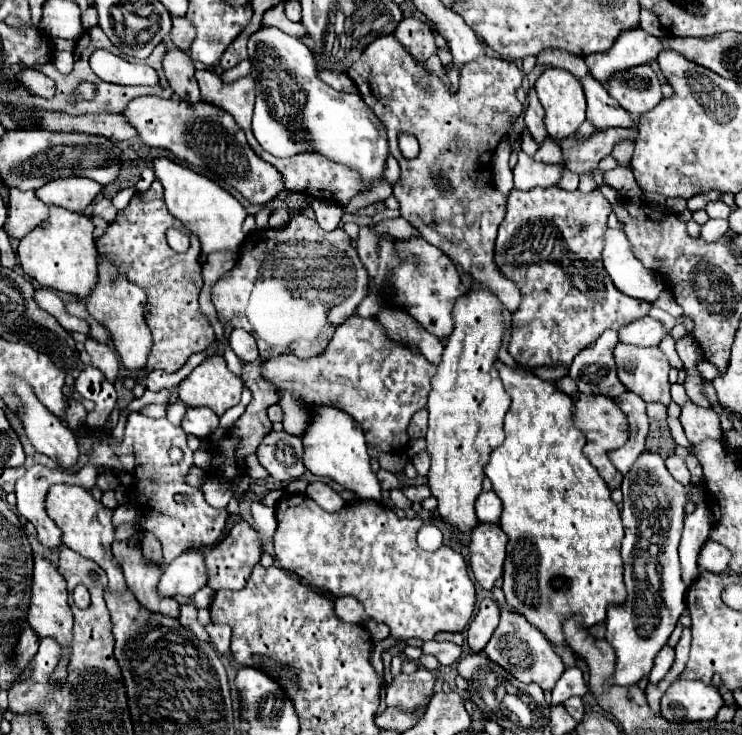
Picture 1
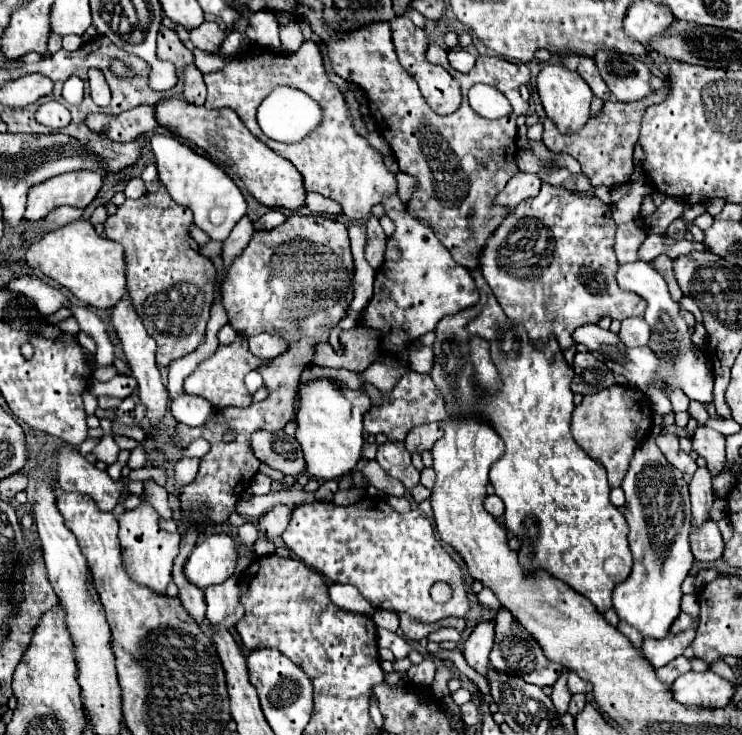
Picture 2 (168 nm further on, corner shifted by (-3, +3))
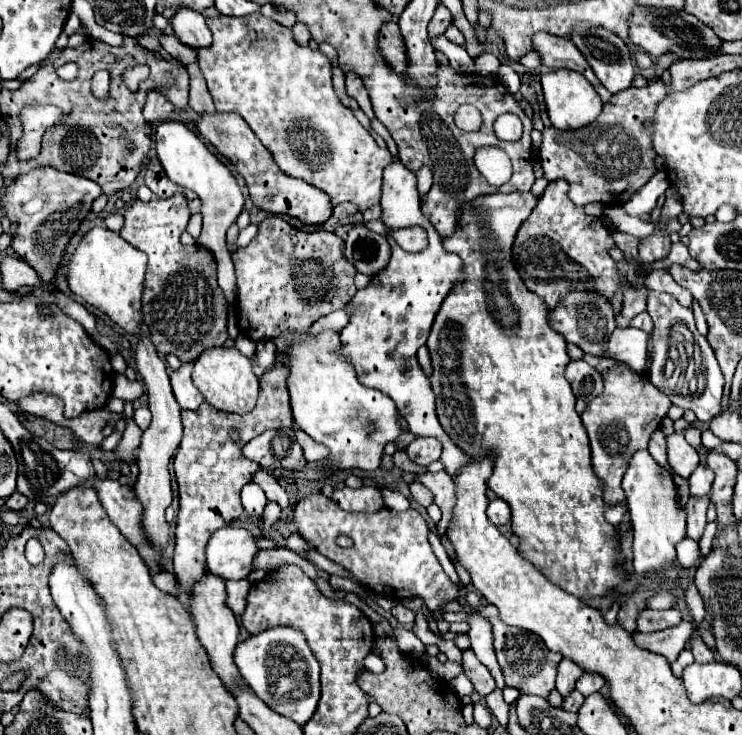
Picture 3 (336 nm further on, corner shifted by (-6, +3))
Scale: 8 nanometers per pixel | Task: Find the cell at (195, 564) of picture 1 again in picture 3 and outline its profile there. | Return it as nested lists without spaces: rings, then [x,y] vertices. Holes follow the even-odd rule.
[[[223,527],[207,543],[207,571],[223,579],[245,579],[259,553],[255,537],[241,527]]]

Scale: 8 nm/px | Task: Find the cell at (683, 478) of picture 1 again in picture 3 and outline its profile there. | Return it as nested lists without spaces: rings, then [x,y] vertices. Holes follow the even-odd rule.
[[[673,433],[667,437],[667,457],[677,475],[689,477],[699,465],[697,451],[685,441],[683,433]]]

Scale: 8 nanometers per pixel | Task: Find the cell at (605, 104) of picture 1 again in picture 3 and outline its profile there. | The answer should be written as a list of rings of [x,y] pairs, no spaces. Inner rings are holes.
[[[535,33],[533,51],[539,53],[541,65],[545,65],[549,69],[567,67],[571,71],[577,71],[577,73],[585,75],[585,79],[593,87],[599,85],[599,79],[595,77],[593,69],[589,67],[585,57],[579,53],[579,49],[569,39],[555,37],[555,35],[549,35],[549,33]]]

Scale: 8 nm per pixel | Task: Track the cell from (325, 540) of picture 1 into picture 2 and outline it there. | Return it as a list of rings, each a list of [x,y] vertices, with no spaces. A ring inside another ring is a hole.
[[[364,497],[362,501],[348,507],[340,507],[326,501],[314,501],[294,507],[292,519],[286,531],[282,533],[282,541],[294,557],[298,557],[302,563],[322,573],[328,581],[354,585],[376,609],[392,611],[398,615],[406,613],[408,617],[420,623],[436,623],[444,617],[468,617],[470,613],[468,585],[464,581],[462,569],[434,537],[432,523],[420,511],[398,513],[384,499],[370,499],[370,497]],[[436,581],[444,581],[452,587],[450,601],[446,603],[432,601],[430,587]]]

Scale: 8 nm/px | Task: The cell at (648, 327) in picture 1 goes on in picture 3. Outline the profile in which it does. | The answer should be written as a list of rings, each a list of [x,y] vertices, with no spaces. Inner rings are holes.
[[[633,327],[615,329],[607,341],[607,353],[603,353],[603,357],[627,363],[633,371],[643,373],[647,357],[647,333]]]

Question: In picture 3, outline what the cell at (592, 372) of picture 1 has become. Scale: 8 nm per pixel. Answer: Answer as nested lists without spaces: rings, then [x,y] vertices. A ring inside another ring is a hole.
[[[583,359],[571,361],[567,365],[567,369],[565,369],[565,377],[571,383],[575,397],[581,397],[587,403],[591,399],[595,399],[603,391],[603,377],[601,377],[601,373],[597,373]]]

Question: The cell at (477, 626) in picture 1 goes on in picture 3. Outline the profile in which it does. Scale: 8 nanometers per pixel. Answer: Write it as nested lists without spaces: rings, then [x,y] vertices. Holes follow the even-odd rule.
[[[463,651],[463,671],[481,697],[487,697],[495,689],[495,679],[473,651]]]

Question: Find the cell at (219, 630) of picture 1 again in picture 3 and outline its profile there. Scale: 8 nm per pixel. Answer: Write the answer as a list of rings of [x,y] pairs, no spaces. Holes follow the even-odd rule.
[[[247,579],[239,581],[227,581],[227,605],[233,609],[233,613],[239,617],[245,611],[245,601],[249,593],[251,583]]]

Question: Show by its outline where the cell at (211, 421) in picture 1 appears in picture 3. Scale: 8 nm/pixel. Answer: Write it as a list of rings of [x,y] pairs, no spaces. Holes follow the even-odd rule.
[[[183,363],[177,371],[173,371],[171,373],[171,385],[173,385],[173,393],[175,393],[179,407],[195,411],[203,403],[203,395],[193,385],[191,369],[193,369],[193,363]]]

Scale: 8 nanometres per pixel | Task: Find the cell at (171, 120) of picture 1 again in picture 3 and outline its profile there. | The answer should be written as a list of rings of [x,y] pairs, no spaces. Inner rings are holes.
[[[205,113],[197,123],[197,129],[243,175],[245,185],[249,189],[249,197],[259,209],[277,215],[297,217],[303,225],[321,225],[331,217],[333,213],[331,199],[321,189],[281,173],[275,161],[271,159],[271,153],[265,149],[265,145],[257,139],[251,127],[237,113],[213,113],[213,115]]]

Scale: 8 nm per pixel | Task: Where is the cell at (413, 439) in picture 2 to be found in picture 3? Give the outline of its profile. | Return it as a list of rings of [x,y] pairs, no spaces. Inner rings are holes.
[[[419,437],[407,445],[407,455],[411,461],[427,467],[429,463],[437,461],[441,455],[441,443],[433,437]]]

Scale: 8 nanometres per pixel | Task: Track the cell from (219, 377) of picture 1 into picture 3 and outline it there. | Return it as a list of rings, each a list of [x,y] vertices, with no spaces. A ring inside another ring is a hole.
[[[211,347],[203,351],[193,365],[193,383],[209,405],[237,415],[249,413],[259,393],[259,379],[251,371],[251,361],[237,347]]]

